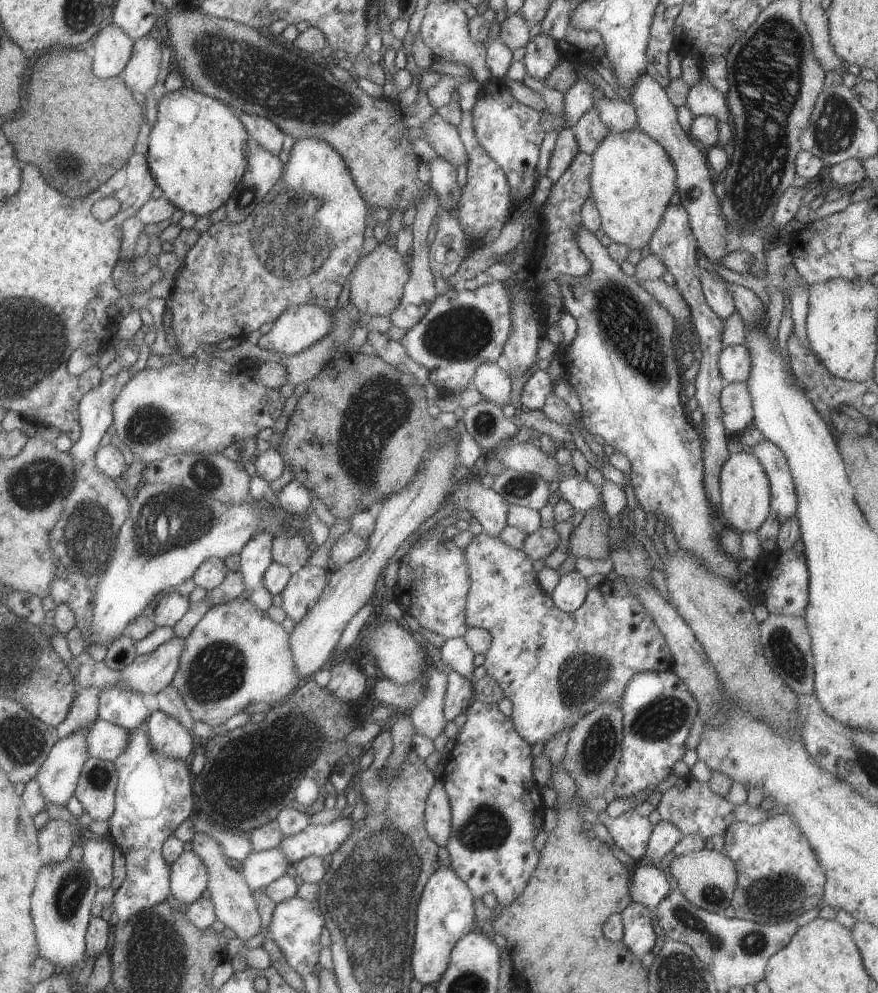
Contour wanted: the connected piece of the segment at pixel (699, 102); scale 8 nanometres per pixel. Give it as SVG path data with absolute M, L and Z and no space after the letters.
M703 76L692 87L688 88L685 106L693 118L699 115L707 115L712 116L717 121L720 146L731 140L733 132L729 126L726 99Z

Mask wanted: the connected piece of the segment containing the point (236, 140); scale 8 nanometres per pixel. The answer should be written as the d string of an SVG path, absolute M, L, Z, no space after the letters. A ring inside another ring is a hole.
M181 87L159 98L156 119L148 133L148 151L145 156L154 181L162 190L162 196L176 209L198 218L223 206L228 196L232 195L245 170L247 159L244 148L247 148L247 139L248 132L234 108L198 90Z

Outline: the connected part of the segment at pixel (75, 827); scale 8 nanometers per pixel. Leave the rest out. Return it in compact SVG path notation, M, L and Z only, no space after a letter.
M49 819L39 830L38 849L42 865L58 863L67 858L74 837L82 836L81 825L69 820Z

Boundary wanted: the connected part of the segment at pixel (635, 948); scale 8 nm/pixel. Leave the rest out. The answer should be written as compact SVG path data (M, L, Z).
M631 901L621 912L622 943L630 950L636 959L651 950L657 937L653 933L651 917L653 911Z

